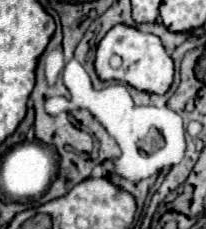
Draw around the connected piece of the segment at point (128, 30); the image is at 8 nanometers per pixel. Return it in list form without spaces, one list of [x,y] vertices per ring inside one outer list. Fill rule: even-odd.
[[[125,24],[113,26],[107,32],[107,36],[99,42],[97,58],[95,58],[95,70],[97,70],[101,80],[127,82],[133,88],[143,90],[143,92],[151,92],[151,94],[165,94],[171,88],[173,74],[175,74],[173,60],[167,54],[167,50],[163,48],[161,40],[157,36],[153,36],[153,34],[139,32],[137,28],[131,28],[131,26],[125,26]],[[113,54],[121,56],[121,60],[123,60],[121,68],[117,68],[117,70],[109,66],[109,60],[111,60]]]

